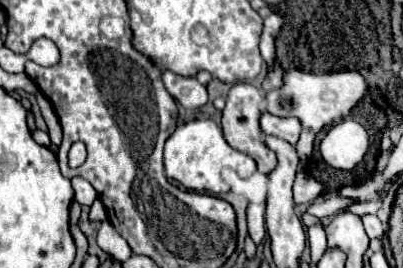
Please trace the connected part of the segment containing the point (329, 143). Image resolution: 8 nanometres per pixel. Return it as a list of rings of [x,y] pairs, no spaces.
[[[347,118],[335,124],[320,143],[323,160],[337,170],[353,170],[369,150],[367,130]]]

